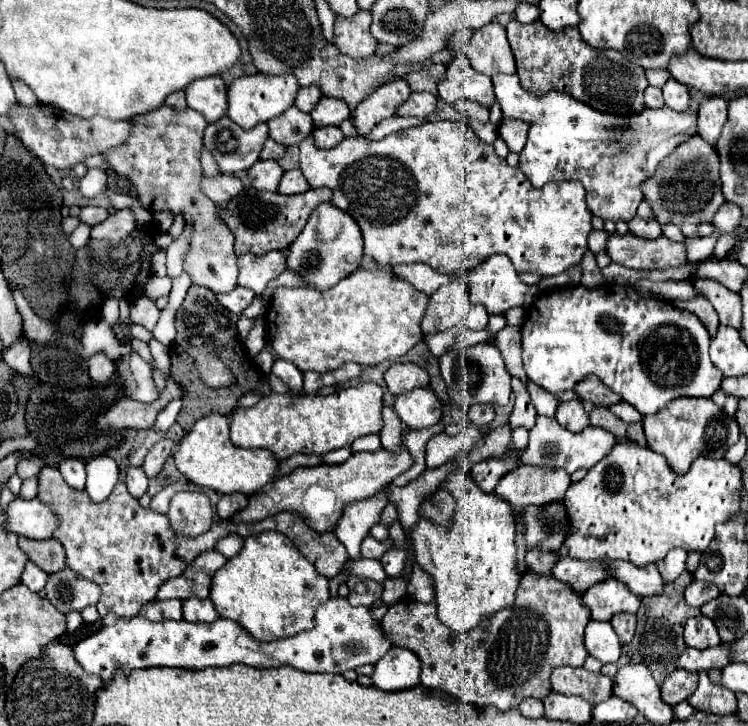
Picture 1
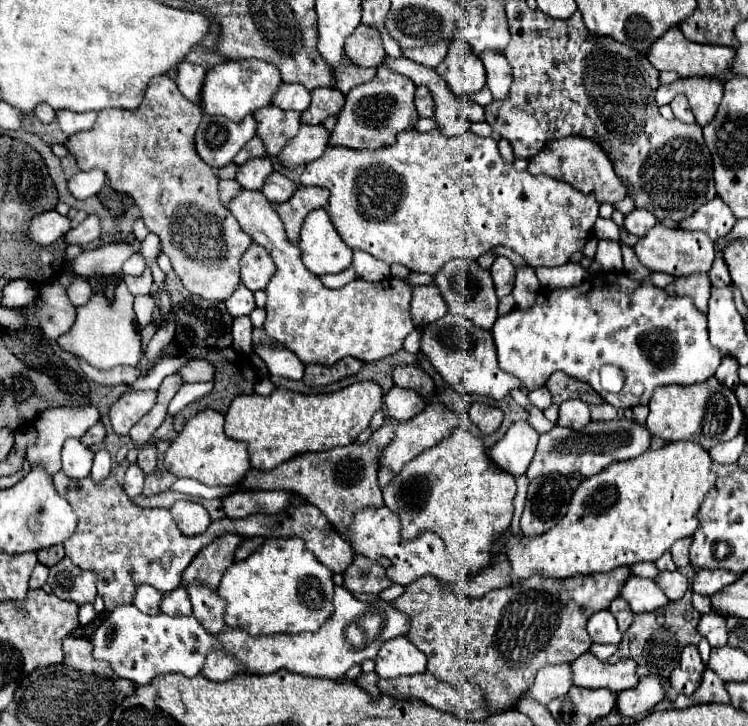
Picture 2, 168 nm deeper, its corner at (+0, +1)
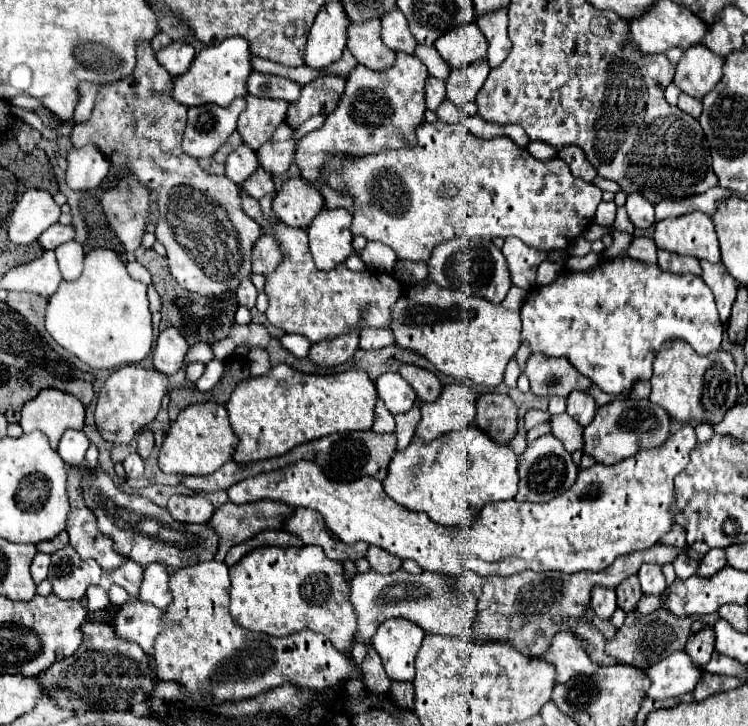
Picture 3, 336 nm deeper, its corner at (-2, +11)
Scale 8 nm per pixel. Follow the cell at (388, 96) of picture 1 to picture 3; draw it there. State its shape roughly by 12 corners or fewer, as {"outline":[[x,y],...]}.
{"outline":[[357,65],[337,109],[295,153],[327,209],[353,195],[325,181],[325,159],[415,145],[425,65]]}

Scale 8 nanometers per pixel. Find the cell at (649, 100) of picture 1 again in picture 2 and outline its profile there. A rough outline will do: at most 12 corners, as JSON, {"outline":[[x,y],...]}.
{"outline":[[679,79],[659,85],[657,105],[687,95],[695,121],[705,127],[723,97],[719,79]]}

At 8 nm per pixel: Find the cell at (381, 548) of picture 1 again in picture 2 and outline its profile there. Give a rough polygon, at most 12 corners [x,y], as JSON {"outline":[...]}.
{"outline":[[459,427],[383,489],[403,539],[491,567],[515,479]]}

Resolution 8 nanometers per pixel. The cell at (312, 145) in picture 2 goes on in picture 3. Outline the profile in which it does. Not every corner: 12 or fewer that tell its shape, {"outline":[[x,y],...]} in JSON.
{"outline":[[281,123],[257,149],[259,167],[283,175],[295,157],[295,131]]}

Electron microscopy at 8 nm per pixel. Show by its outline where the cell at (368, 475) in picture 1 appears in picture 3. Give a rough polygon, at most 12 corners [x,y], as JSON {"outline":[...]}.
{"outline":[[463,383],[419,403],[417,435],[433,441],[475,419],[477,393]]}

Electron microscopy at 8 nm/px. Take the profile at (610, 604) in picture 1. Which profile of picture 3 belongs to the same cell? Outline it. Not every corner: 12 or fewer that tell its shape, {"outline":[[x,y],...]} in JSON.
{"outline":[[641,565],[639,581],[645,595],[665,591],[659,565]]}

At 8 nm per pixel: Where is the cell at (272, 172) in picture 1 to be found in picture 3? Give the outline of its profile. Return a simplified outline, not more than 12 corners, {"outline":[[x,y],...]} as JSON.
{"outline":[[239,145],[225,161],[233,183],[245,181],[257,169],[255,151]]}

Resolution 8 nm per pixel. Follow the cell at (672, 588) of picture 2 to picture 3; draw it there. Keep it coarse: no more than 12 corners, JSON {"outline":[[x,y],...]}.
{"outline":[[725,549],[703,557],[697,575],[713,575],[727,567]]}

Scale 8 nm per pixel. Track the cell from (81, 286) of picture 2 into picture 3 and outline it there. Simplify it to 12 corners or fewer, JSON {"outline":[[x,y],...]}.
{"outline":[[67,241],[55,249],[63,279],[81,275],[81,243]]}

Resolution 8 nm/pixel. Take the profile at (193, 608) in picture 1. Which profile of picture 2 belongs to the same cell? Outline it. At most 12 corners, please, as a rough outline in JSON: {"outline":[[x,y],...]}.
{"outline":[[185,587],[163,597],[163,613],[193,615]]}

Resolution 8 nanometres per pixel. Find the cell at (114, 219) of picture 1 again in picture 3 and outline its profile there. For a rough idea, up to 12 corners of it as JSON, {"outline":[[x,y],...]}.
{"outline":[[71,225],[49,227],[39,235],[43,249],[71,241],[75,231]]}

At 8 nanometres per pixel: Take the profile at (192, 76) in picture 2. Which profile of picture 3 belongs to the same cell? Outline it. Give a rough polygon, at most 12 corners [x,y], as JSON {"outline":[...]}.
{"outline":[[169,43],[155,53],[169,75],[181,75],[193,61],[187,43]]}

